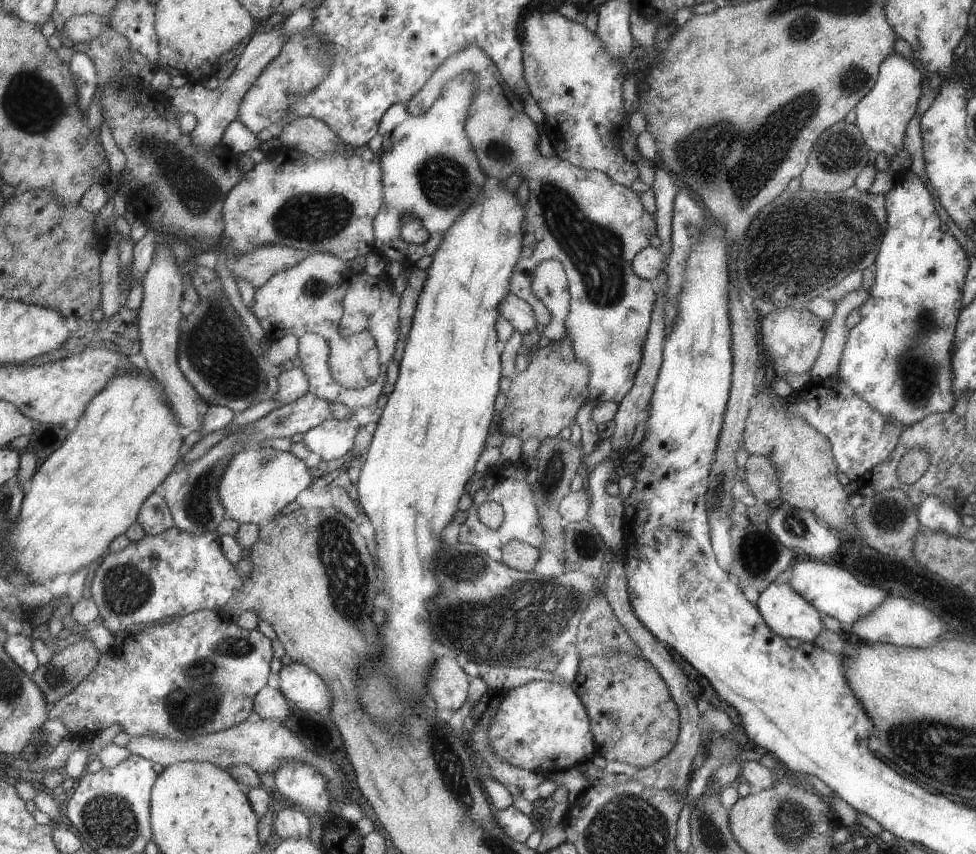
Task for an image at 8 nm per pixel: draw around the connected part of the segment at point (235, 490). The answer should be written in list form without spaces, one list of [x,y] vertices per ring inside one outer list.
[[[259,447],[255,449],[245,449],[241,453],[237,453],[232,461],[228,464],[228,469],[224,472],[224,476],[220,482],[219,496],[223,503],[227,516],[235,519],[241,525],[243,523],[255,523],[260,526],[272,521],[283,508],[297,500],[297,496],[305,490],[311,488],[312,483],[317,480],[311,476],[307,464],[303,460],[297,458],[289,451],[280,451],[271,447]]]

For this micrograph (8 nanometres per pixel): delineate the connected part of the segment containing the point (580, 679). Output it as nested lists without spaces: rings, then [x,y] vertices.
[[[628,653],[591,655],[579,661],[572,689],[588,713],[597,761],[617,761],[643,768],[662,760],[676,746],[680,713],[659,675],[652,663]]]

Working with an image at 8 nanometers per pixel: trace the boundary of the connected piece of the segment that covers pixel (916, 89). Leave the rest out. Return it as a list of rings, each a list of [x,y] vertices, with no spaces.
[[[895,52],[880,62],[876,84],[855,106],[854,121],[854,125],[864,137],[864,143],[875,154],[883,152],[885,158],[889,158],[903,150],[901,142],[905,126],[915,114],[915,102],[921,94],[921,77],[921,72],[911,61],[903,59]]]

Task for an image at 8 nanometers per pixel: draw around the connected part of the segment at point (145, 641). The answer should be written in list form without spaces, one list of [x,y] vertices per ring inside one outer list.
[[[216,609],[195,611],[185,616],[178,616],[163,622],[149,624],[149,626],[138,627],[121,644],[116,644],[113,649],[100,654],[98,665],[91,671],[91,674],[85,676],[79,683],[79,686],[76,686],[69,694],[66,694],[62,699],[51,705],[49,719],[62,720],[70,730],[71,736],[75,734],[81,734],[81,736],[89,736],[89,734],[97,735],[105,728],[111,728],[111,726],[119,724],[131,737],[144,737],[147,735],[158,739],[181,741],[233,728],[246,721],[253,714],[256,696],[265,686],[274,682],[272,660],[274,659],[273,652],[275,650],[273,650],[273,642],[271,640],[271,638],[267,638],[258,629],[245,630],[237,622],[221,621],[221,616],[219,616]]]

